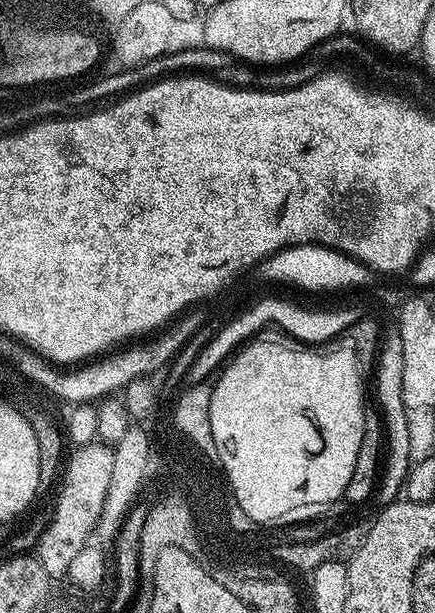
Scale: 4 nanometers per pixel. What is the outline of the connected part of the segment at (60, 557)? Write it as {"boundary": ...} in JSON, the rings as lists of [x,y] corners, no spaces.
{"boundary":[[[92,442],[76,447],[74,451],[71,461],[66,461],[61,472],[61,487],[58,489],[52,520],[47,524],[46,533],[40,537],[37,545],[37,559],[49,578],[66,577],[69,562],[72,562],[89,538],[117,473],[116,453],[106,443]]]}

